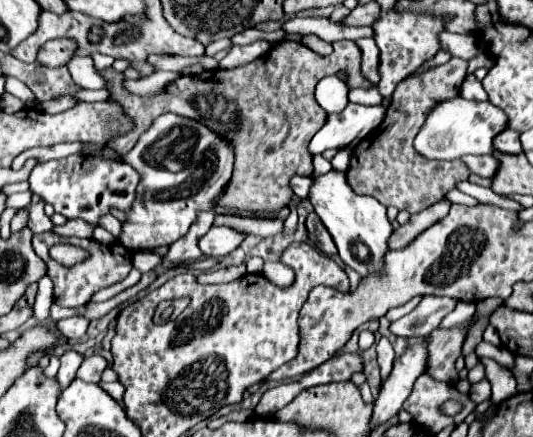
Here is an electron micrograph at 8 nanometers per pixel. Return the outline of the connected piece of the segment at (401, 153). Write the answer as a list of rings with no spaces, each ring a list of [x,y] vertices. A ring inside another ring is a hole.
[[[451,59],[445,65],[429,69],[421,75],[403,79],[391,97],[383,123],[351,151],[351,163],[347,169],[347,183],[357,195],[375,197],[381,205],[405,209],[409,213],[419,213],[429,205],[441,201],[447,191],[455,187],[457,181],[469,177],[461,159],[455,161],[435,161],[421,157],[413,147],[413,137],[425,121],[425,113],[431,109],[433,101],[445,101],[455,97],[467,71],[465,59]]]

